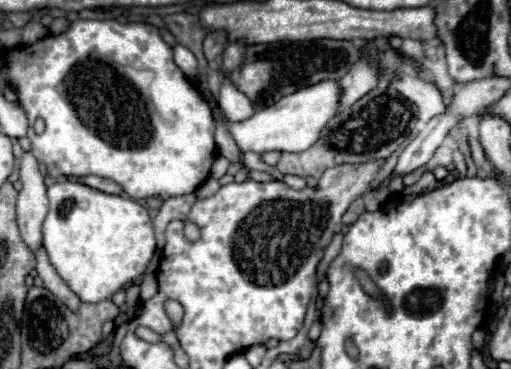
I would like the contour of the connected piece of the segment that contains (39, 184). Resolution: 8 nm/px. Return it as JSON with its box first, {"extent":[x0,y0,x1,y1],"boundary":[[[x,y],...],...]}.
{"extent":[17,152,49,252],"boundary":[[[23,152],[19,158],[19,180],[23,188],[17,198],[17,224],[25,244],[35,252],[43,246],[41,224],[49,212],[49,200],[45,178],[39,172],[39,162],[31,152]]]}

